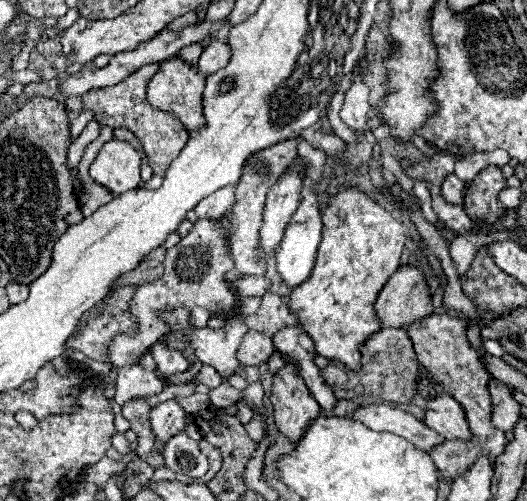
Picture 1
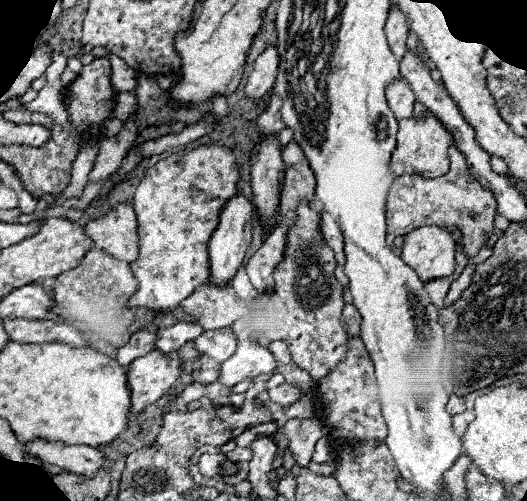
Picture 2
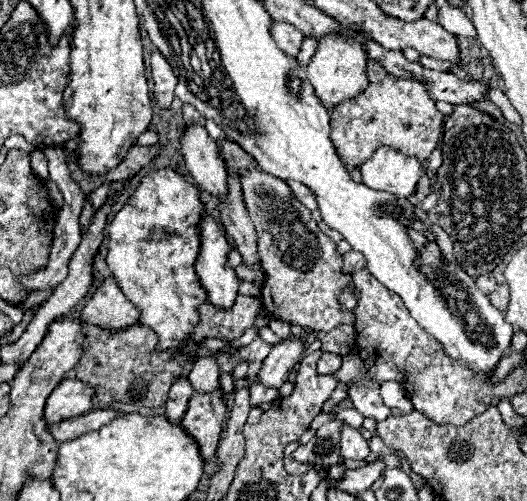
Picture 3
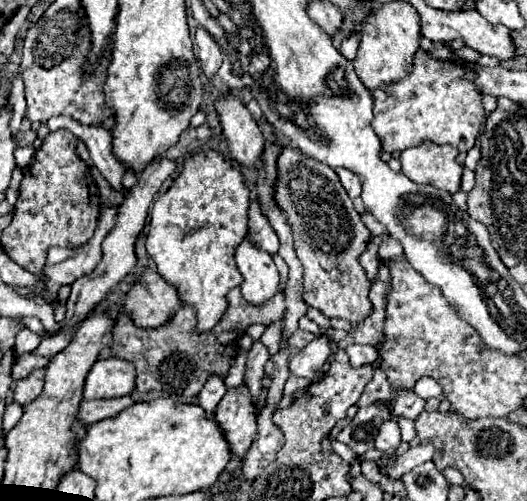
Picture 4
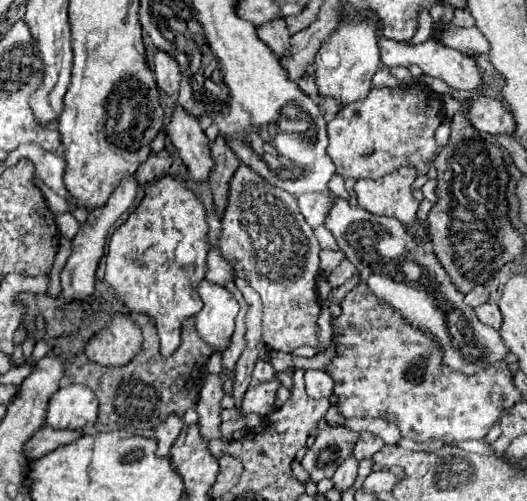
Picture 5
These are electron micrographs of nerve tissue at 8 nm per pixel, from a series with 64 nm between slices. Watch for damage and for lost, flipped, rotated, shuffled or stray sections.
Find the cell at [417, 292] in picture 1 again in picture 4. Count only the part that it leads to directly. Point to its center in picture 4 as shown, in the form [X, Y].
[151, 304]

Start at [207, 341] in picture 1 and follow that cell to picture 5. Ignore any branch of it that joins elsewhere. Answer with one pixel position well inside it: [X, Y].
[258, 400]

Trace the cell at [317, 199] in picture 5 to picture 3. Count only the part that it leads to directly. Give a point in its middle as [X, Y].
[305, 196]

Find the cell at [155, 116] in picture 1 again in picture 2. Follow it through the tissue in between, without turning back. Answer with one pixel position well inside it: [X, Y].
[456, 201]

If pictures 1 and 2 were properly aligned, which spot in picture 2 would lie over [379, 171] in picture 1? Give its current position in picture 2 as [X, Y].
[202, 124]

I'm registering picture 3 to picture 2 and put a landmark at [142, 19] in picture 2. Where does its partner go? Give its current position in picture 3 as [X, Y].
[30, 98]

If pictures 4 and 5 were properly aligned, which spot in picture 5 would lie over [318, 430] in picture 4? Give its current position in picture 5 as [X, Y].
[278, 458]

